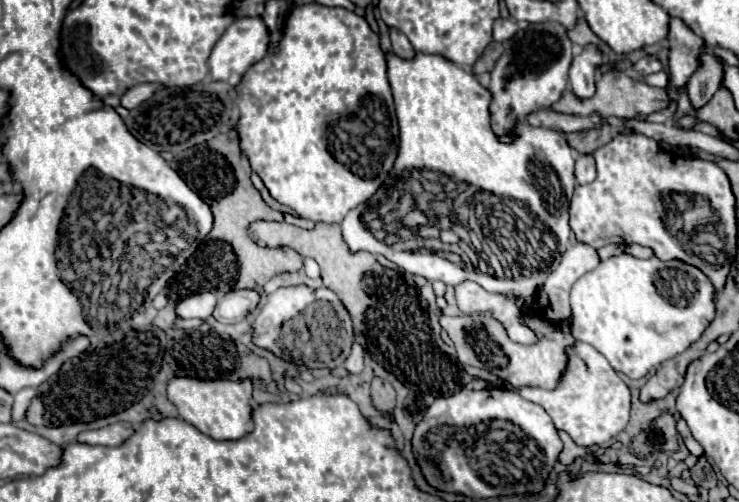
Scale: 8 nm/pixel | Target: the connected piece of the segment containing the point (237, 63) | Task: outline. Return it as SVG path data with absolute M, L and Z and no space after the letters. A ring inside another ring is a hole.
M254 16L254 18L238 18L236 22L232 22L226 32L222 34L222 38L216 42L208 66L210 66L210 76L214 80L228 80L230 74L246 74L248 68L252 68L256 62L260 62L266 52L268 52L268 42L270 42L270 32L266 22L262 20L262 16Z

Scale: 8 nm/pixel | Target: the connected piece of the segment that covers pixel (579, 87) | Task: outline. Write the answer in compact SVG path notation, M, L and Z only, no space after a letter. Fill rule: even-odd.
M588 44L582 48L578 56L574 56L570 66L570 86L576 96L582 100L592 96L594 92L594 74L596 68L602 64L602 52L596 44Z

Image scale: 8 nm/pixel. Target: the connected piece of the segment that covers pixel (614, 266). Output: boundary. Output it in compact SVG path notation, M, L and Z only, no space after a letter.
M620 254L602 260L592 272L582 276L572 288L570 304L574 316L572 336L594 346L616 372L638 380L644 378L654 366L684 352L702 336L714 316L714 288L698 268L684 264L682 260L640 260L630 254Z

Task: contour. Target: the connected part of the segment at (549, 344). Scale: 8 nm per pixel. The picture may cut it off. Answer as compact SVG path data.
M444 314L438 316L440 316L440 326L448 332L448 336L452 338L458 350L460 362L468 362L470 366L490 370L492 374L500 376L512 386L538 386L538 388L554 390L560 382L560 376L566 370L566 362L568 362L566 350L576 342L570 334L556 332L556 328L540 328L536 320L528 320L528 324L532 324L532 328L540 332L540 342L532 346L524 346L512 342L504 332L504 326L498 320L492 320L492 316L486 314L460 316L460 318L450 318Z

